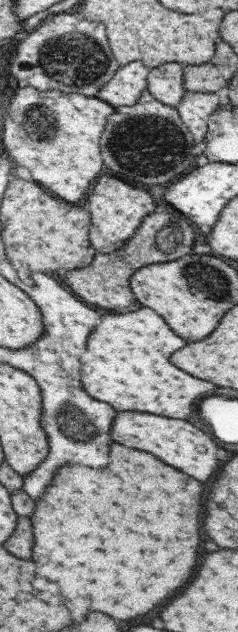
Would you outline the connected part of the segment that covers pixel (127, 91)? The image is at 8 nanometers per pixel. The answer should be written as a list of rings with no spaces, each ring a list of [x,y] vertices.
[[[138,60],[118,66],[113,76],[99,87],[96,97],[112,107],[129,106],[146,88],[148,72],[149,68]]]

